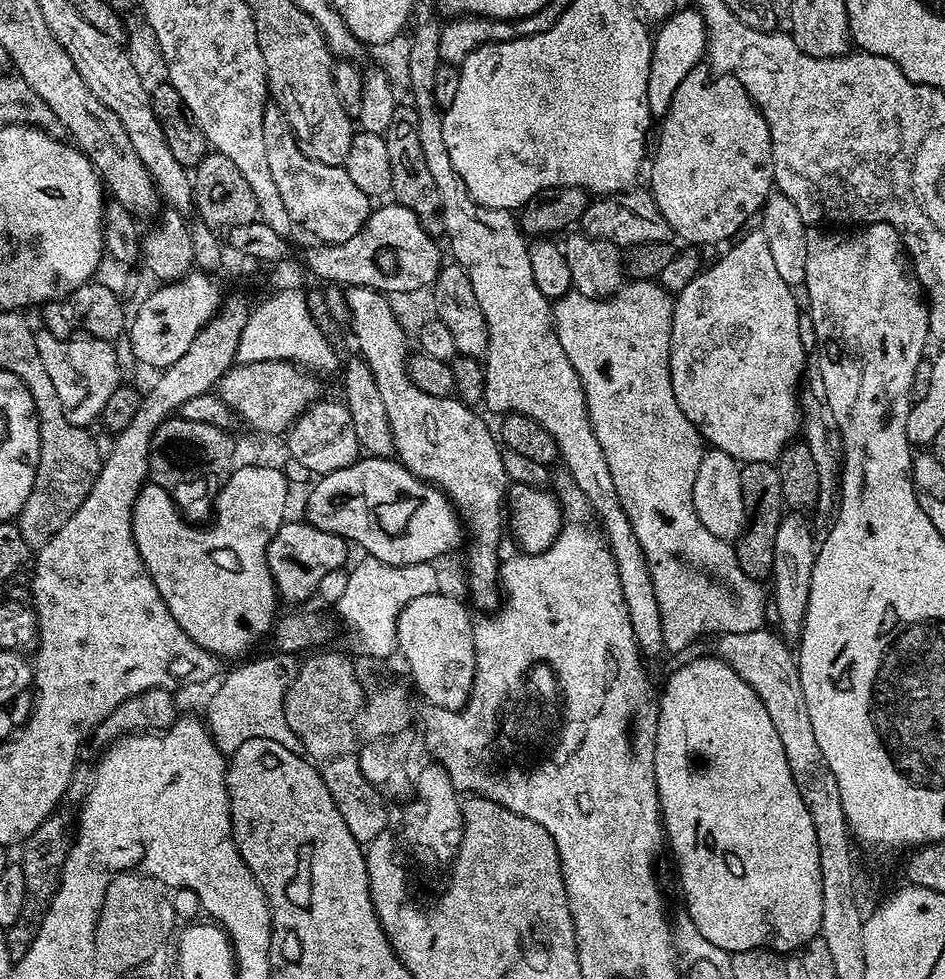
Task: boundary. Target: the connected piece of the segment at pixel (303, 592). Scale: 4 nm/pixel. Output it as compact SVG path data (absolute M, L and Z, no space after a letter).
M303 519L291 520L281 524L274 538L270 538L270 546L266 550L266 562L276 583L277 597L281 601L289 600L292 606L300 606L303 605L300 604L303 600L315 597L319 593L322 578L326 578L328 572L339 572L349 563L350 545L338 534L318 530L318 526Z

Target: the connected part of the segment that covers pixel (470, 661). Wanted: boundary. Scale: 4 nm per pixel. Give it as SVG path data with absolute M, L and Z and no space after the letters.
M441 590L416 598L402 610L396 623L396 647L404 655L408 672L416 688L428 699L433 708L459 712L468 702L472 682L476 677L476 651L472 626L474 616L468 613L469 605L456 596L447 596Z

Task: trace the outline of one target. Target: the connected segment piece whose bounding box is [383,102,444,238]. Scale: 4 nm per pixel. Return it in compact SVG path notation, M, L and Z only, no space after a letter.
M401 103L394 110L393 121L383 134L386 151L390 154L391 195L395 203L412 210L421 226L433 237L439 237L444 230L444 215L440 212L440 195L434 178L426 167L426 157L422 154L422 141L418 138L418 114L411 103Z

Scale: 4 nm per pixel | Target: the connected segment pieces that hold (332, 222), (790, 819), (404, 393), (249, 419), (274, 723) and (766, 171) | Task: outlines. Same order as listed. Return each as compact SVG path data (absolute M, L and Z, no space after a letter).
M275 102L266 104L262 125L270 174L286 205L289 221L302 226L319 243L338 244L350 240L368 220L372 198L355 186L343 165L332 167L306 158L297 145L290 122Z
M715 654L700 656L697 660L688 660L681 668L676 668L668 676L664 689L660 692L660 713L656 716L656 745L650 753L656 789L660 799L660 818L666 844L672 847L672 856L676 859L676 872L680 875L680 888L684 891L684 904L688 907L688 916L696 927L697 937L718 946L721 952L733 954L751 948L772 949L776 953L789 954L800 950L812 939L819 937L822 922L822 870L818 866L818 834L814 834L814 818L794 786L790 774L790 762L786 750L782 750L782 738L762 706L762 698L747 682Z
M349 287L346 293L348 312L352 315L352 336L360 347L359 355L374 374L374 382L378 382L382 403L386 405L386 418L390 418L390 430L394 434L395 455L404 467L409 468L425 484L432 484L440 489L455 508L457 517L466 529L466 544L468 540L468 592L472 595L471 603L476 603L480 608L495 610L502 603L502 556L496 551L500 548L500 535L505 535L506 532L506 493L510 485L506 466L502 466L501 445L493 429L492 432L488 429L487 422L459 398L434 398L434 394L426 394L426 390L418 390L418 386L414 386L408 376L410 336L398 324L387 295L362 287Z
M287 360L237 363L220 380L218 395L226 406L230 406L237 421L245 420L253 433L279 437L287 433L296 419L321 395L319 386L311 378L303 367Z
M271 655L252 660L249 664L240 664L233 672L225 671L215 685L216 693L208 700L206 727L212 741L225 754L236 752L238 746L242 746L242 742L250 742L250 738L270 738L270 742L278 742L286 746L286 750L301 751L298 738L290 730L284 713L290 680L287 675L284 677L284 664L280 661L283 659L279 655Z
M707 63L689 68L686 78L677 80L671 92L672 101L660 128L656 157L650 160L653 201L672 228L673 237L681 236L685 245L703 246L731 241L745 227L743 224L759 213L768 195L774 191L770 126L742 82L733 76L713 75Z

